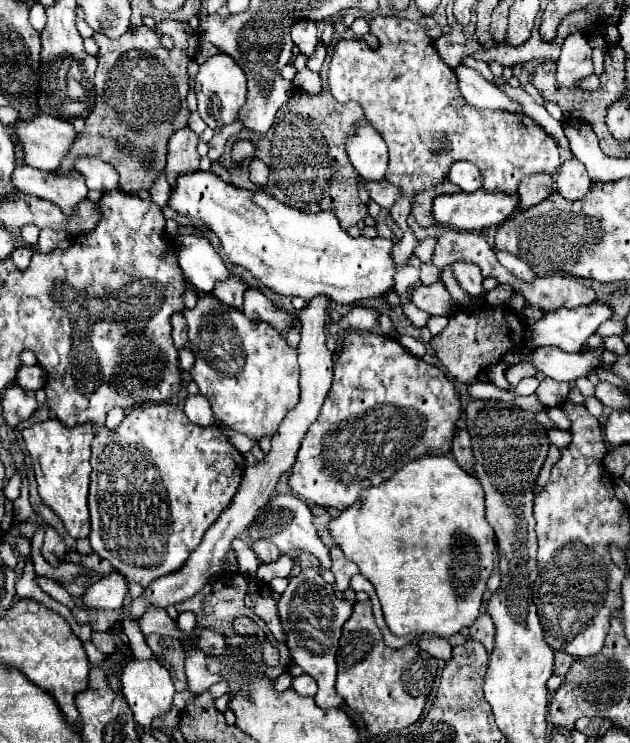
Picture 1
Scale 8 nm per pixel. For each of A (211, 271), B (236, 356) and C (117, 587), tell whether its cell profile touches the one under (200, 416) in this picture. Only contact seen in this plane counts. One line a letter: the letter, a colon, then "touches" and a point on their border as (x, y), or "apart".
A: apart
B: touches (210, 407)
C: apart

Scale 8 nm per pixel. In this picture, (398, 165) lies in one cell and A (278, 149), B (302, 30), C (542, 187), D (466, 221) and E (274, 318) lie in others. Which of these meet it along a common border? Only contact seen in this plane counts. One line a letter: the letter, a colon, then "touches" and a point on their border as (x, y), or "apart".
A: touches (347, 101)
B: apart
C: touches (533, 174)
D: touches (499, 191)
E: apart

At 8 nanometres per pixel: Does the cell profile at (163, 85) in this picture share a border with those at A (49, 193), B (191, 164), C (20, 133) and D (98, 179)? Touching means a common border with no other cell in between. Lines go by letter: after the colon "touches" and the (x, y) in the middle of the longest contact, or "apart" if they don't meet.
A: touches (66, 170)
B: touches (167, 147)
C: touches (68, 151)
D: touches (102, 160)

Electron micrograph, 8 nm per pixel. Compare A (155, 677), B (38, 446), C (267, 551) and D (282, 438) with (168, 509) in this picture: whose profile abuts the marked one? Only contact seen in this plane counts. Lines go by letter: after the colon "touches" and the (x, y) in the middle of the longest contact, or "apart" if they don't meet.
A: apart
B: touches (89, 482)
C: apart
D: touches (204, 533)

